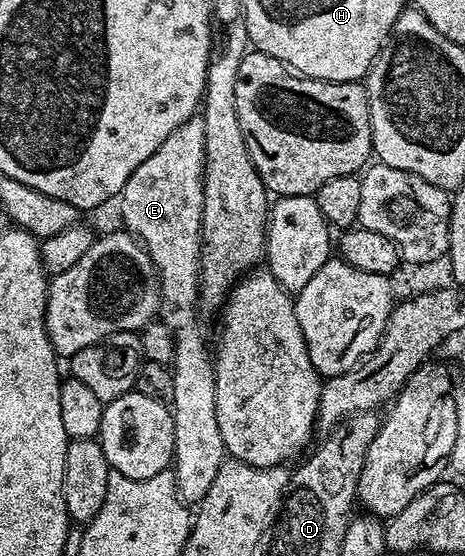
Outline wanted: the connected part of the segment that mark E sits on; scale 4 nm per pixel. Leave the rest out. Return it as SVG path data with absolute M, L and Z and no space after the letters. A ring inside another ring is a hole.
M200 116L189 118L124 184L120 195L122 202L122 222L129 233L133 234L145 246L148 256L158 270L158 283L162 289L160 321L170 329L174 341L174 360L172 373L174 376L174 460L172 473L178 485L178 496L187 504L198 504L208 492L212 480L224 461L224 447L220 428L216 424L216 392L214 391L214 363L212 350L206 347L206 338L202 335L202 326L198 323L200 303L198 300L198 280L202 260L202 172L206 161L206 132L204 120Z

